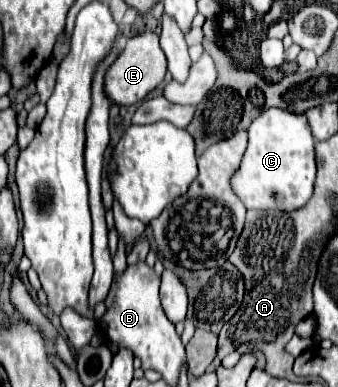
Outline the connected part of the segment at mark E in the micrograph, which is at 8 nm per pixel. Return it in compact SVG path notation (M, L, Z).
M147 31L131 37L127 41L127 47L109 65L105 73L103 91L115 105L133 105L139 103L147 93L151 93L163 81L165 73L167 73L167 59L163 55L163 49L159 47L159 35Z

